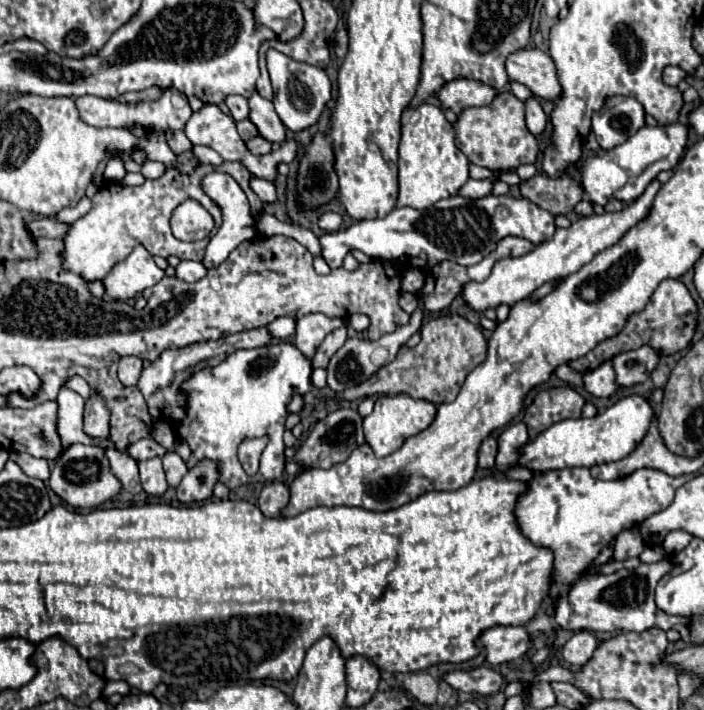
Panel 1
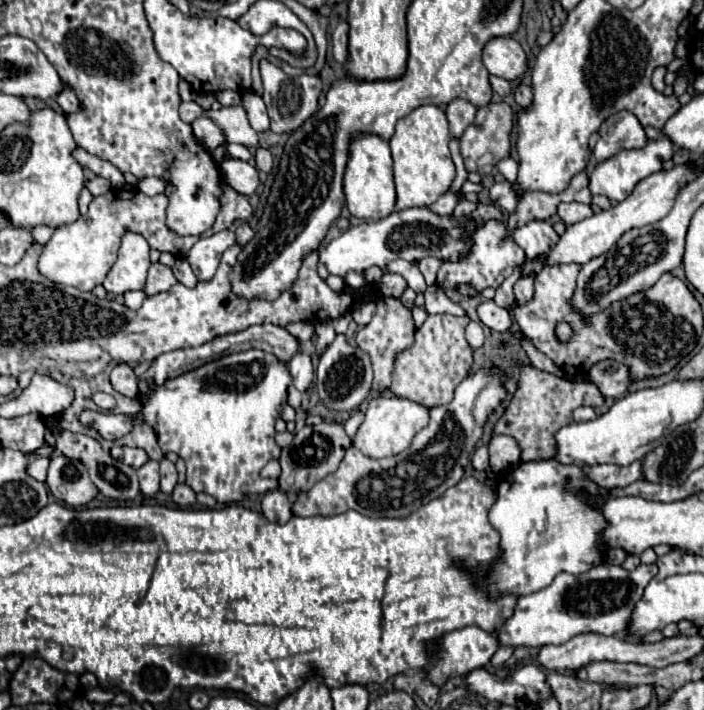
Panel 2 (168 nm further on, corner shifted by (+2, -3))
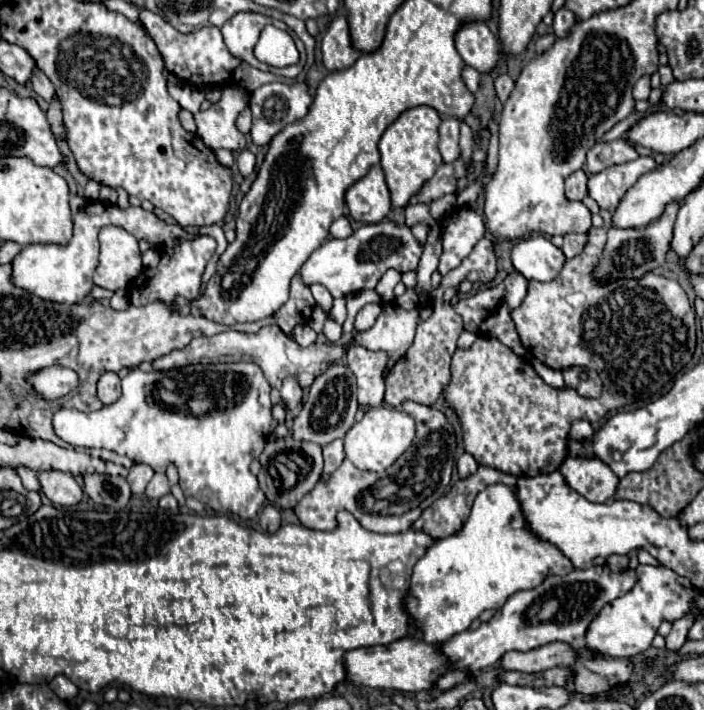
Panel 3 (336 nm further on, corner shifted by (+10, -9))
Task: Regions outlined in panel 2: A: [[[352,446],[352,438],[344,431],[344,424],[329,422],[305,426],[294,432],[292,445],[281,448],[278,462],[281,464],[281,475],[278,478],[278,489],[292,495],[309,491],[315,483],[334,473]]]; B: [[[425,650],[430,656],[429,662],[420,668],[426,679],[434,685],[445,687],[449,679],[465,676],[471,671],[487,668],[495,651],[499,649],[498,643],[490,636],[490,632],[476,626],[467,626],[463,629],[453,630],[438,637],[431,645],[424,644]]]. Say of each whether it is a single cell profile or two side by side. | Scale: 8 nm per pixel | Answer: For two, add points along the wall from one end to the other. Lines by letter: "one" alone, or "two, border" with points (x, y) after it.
A: one
B: one

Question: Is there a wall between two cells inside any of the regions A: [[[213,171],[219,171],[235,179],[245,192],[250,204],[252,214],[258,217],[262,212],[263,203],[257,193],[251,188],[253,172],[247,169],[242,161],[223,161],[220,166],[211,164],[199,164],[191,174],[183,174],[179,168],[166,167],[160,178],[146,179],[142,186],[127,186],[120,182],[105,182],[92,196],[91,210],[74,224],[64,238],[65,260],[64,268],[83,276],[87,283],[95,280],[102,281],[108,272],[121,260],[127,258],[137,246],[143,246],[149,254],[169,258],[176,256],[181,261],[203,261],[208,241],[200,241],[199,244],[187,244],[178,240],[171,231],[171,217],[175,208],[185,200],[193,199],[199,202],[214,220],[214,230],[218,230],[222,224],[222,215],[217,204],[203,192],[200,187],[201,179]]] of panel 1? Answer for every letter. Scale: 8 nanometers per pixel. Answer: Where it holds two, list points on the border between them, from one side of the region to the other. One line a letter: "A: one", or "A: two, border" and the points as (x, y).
A: one

